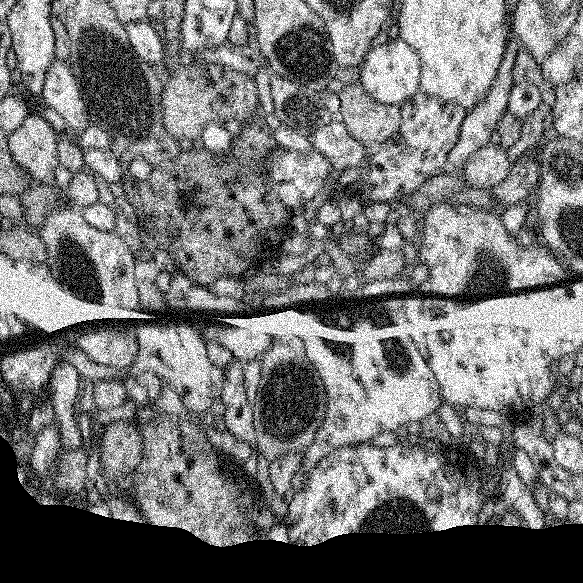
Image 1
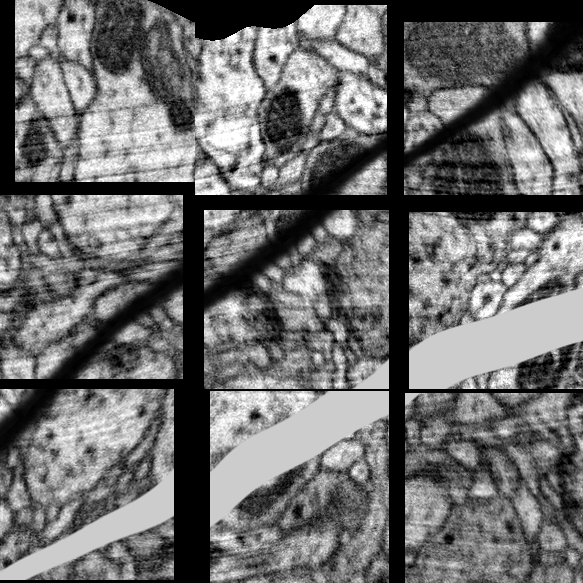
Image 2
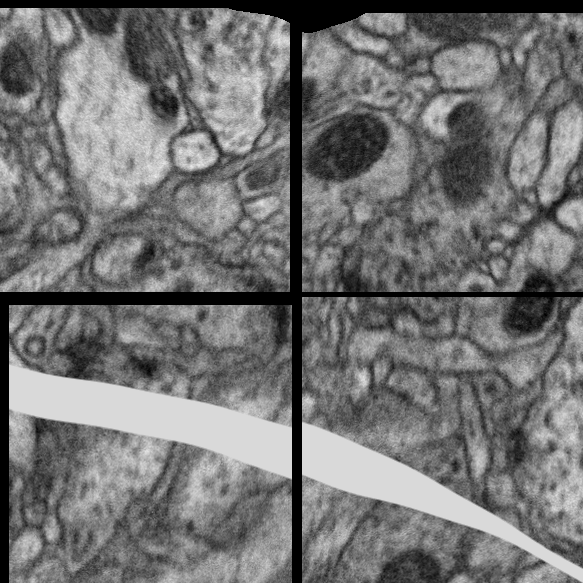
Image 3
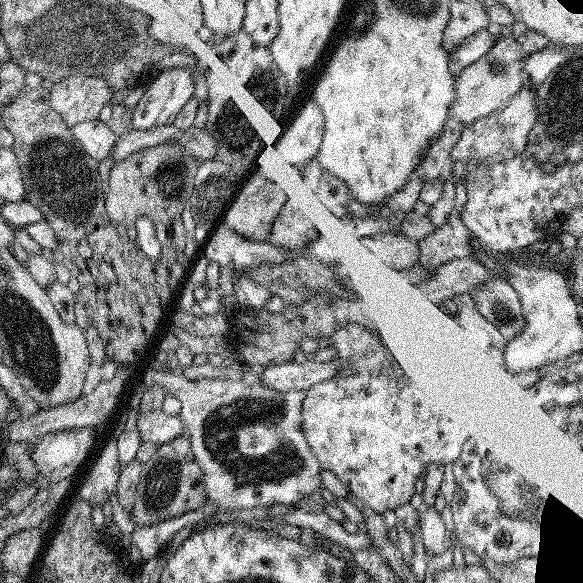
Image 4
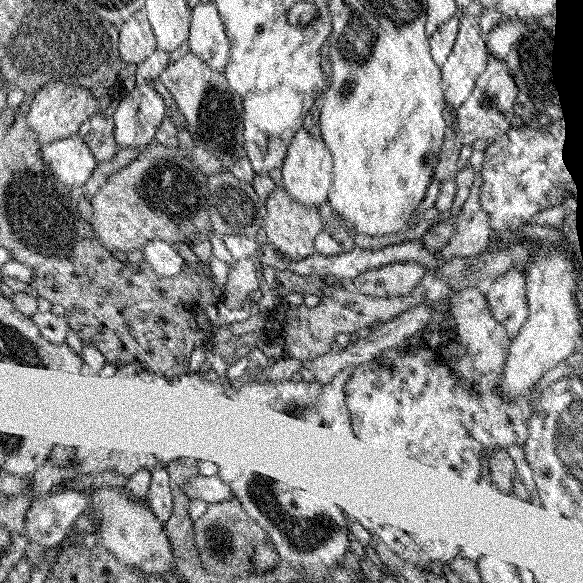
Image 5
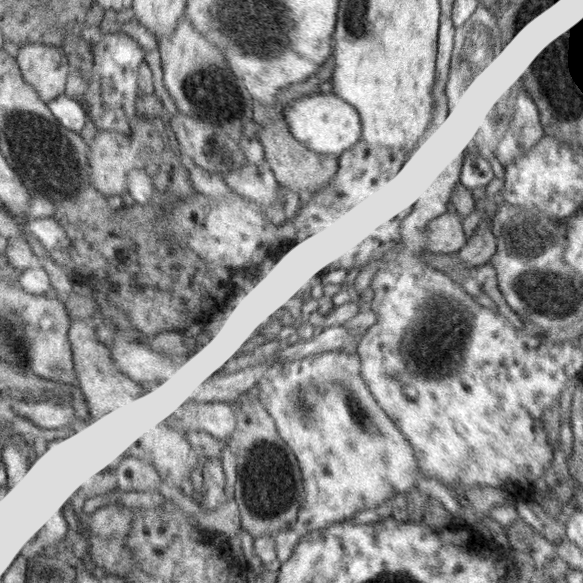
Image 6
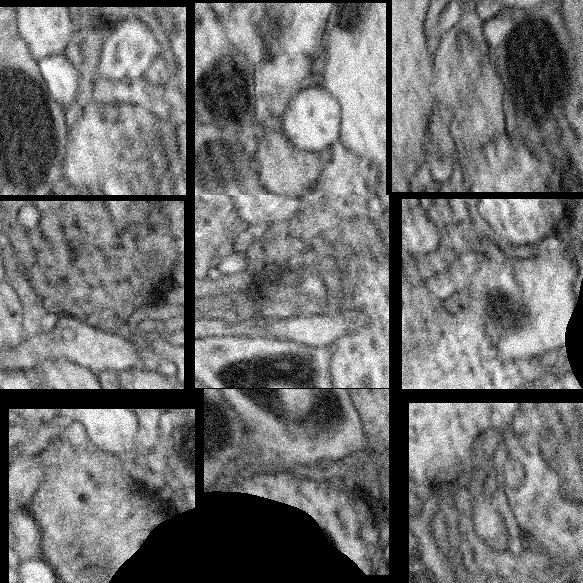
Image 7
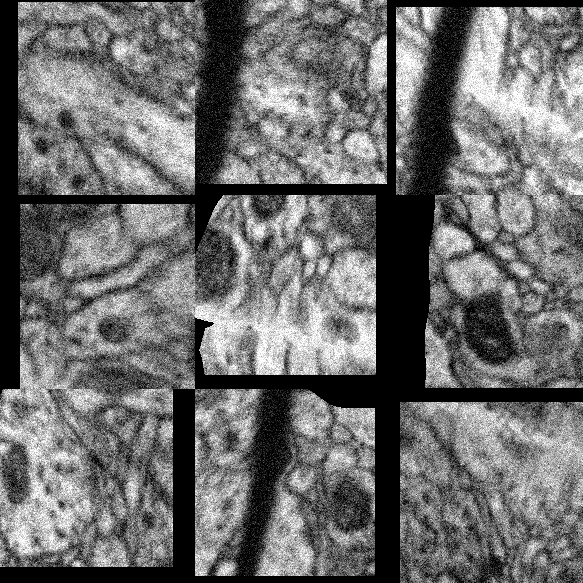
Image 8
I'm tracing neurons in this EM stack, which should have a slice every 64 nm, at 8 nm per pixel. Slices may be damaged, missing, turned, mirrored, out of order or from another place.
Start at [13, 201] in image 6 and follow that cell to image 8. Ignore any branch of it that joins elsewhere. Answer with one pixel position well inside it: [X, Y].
[516, 211]

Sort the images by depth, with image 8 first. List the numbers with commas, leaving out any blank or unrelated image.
8, 3, 2, 5, 4, 7, 1, 6

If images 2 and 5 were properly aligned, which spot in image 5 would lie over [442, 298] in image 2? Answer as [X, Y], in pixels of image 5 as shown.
[101, 325]

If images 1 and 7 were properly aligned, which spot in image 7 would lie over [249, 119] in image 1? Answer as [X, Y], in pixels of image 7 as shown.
[150, 168]

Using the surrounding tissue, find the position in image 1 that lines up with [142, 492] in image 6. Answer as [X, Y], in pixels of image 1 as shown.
[159, 410]

